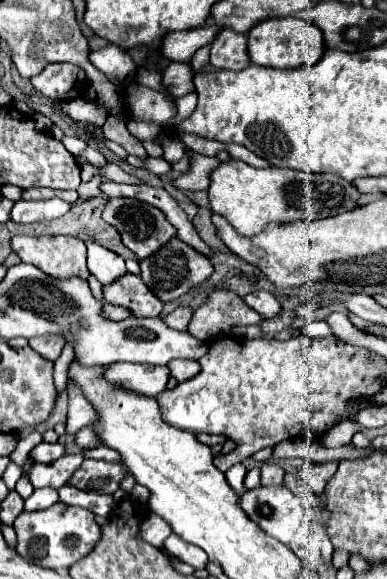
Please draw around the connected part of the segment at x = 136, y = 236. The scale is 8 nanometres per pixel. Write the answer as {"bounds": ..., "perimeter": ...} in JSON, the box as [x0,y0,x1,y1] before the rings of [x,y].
{"bounds":[103,197,177,261],"perimeter":[[[125,197],[109,199],[109,203],[103,211],[103,219],[121,233],[123,243],[137,255],[139,261],[149,257],[151,253],[159,251],[159,247],[163,247],[167,241],[171,241],[171,237],[177,233],[175,227],[165,219],[165,215],[157,207],[151,207],[137,199],[125,199]]]}

